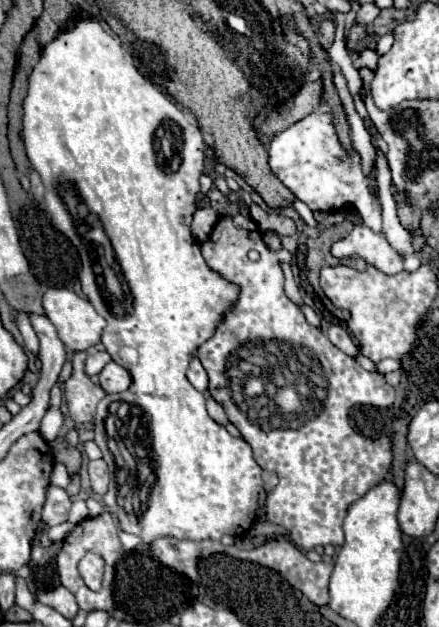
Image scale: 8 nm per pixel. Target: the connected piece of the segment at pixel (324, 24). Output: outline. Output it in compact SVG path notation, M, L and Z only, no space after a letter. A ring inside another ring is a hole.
M329 18L321 20L321 24L319 24L319 34L321 34L321 38L323 38L323 44L331 44L331 42L333 42L333 34L335 34L333 20L329 20Z

